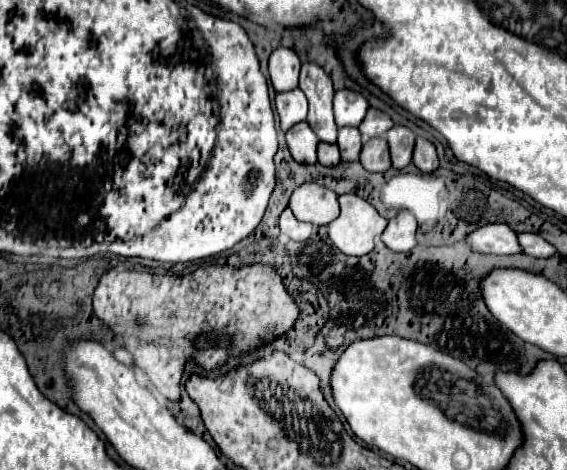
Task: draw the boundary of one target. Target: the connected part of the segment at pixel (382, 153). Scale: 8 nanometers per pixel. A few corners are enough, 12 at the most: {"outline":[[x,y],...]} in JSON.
{"outline":[[387,140],[363,144],[361,164],[369,172],[391,168]]}

